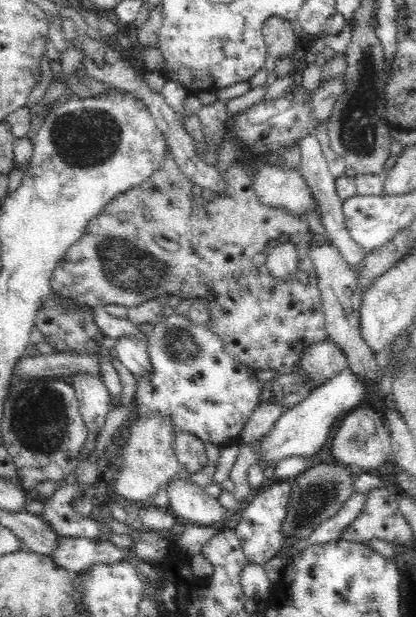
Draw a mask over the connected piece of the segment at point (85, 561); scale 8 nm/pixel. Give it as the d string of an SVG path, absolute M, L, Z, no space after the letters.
M59 536L57 539L57 549L53 551L53 562L60 568L68 572L83 572L94 564L119 563L127 559L127 550L119 549L110 541L95 543L94 540L85 537Z

